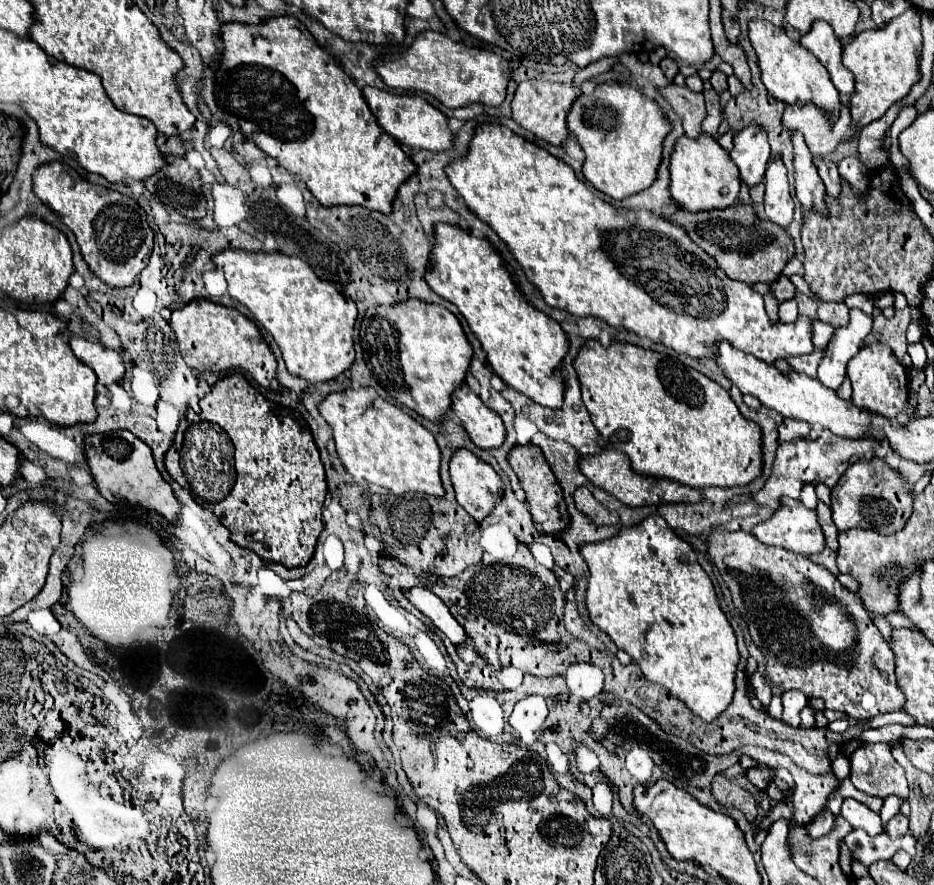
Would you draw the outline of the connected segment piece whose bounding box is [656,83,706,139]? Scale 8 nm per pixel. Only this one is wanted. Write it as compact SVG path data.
M674 83L666 87L656 87L656 91L670 103L674 113L682 119L682 127L686 137L694 139L702 133L700 123L704 119L704 95L692 93L688 87L678 87Z

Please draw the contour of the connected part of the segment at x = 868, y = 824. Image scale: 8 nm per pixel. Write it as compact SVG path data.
M844 799L840 815L842 815L852 827L864 829L868 835L878 835L878 833L882 833L880 815L874 813L872 809L868 809L864 803L856 801L856 799Z

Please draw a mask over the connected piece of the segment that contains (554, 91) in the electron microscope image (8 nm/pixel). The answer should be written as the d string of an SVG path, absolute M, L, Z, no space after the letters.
M538 79L522 81L512 99L512 119L520 123L526 131L534 133L538 139L544 139L550 145L560 145L568 135L566 115L576 95L578 91L572 87L572 83L550 83Z

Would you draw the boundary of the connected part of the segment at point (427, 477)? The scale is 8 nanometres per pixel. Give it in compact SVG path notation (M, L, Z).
M348 387L330 393L322 399L318 411L332 427L336 451L344 469L362 489L378 495L400 495L406 491L436 497L444 495L438 473L440 449L434 435L400 407L382 399L374 387Z

